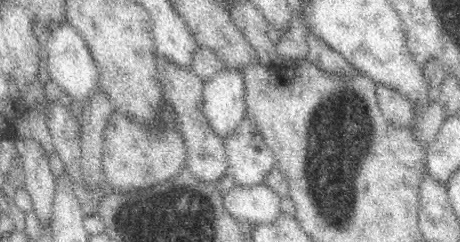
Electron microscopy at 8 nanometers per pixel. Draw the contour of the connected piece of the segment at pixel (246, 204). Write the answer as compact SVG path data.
M269 185L241 186L234 188L235 192L225 198L227 210L239 218L239 214L245 214L255 224L271 224L279 214L282 206L279 206L280 198Z

